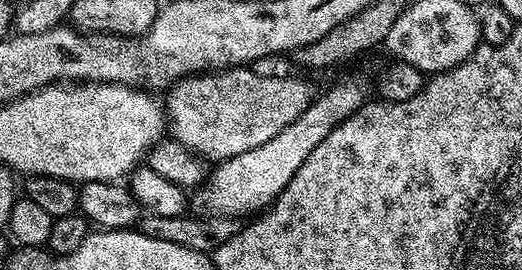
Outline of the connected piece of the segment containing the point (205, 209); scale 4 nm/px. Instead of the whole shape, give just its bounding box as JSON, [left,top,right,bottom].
[189,76,373,217]

